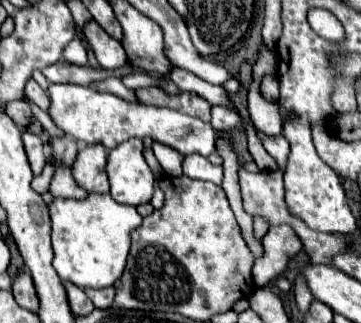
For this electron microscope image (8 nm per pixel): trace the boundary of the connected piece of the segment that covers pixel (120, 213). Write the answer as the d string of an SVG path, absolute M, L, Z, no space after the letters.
M88 194L84 200L56 198L48 204L52 220L53 266L58 276L78 288L108 288L124 272L130 234L142 224L134 206L114 202L110 194Z

